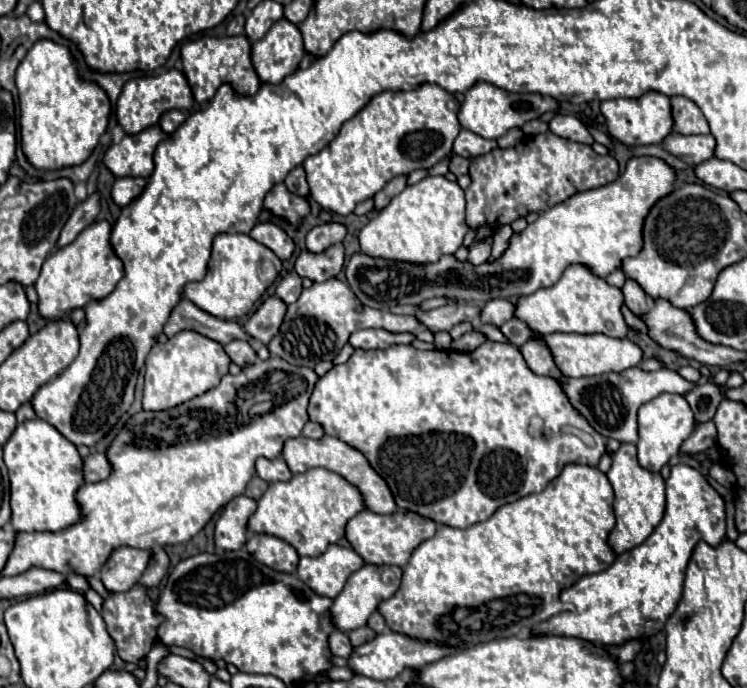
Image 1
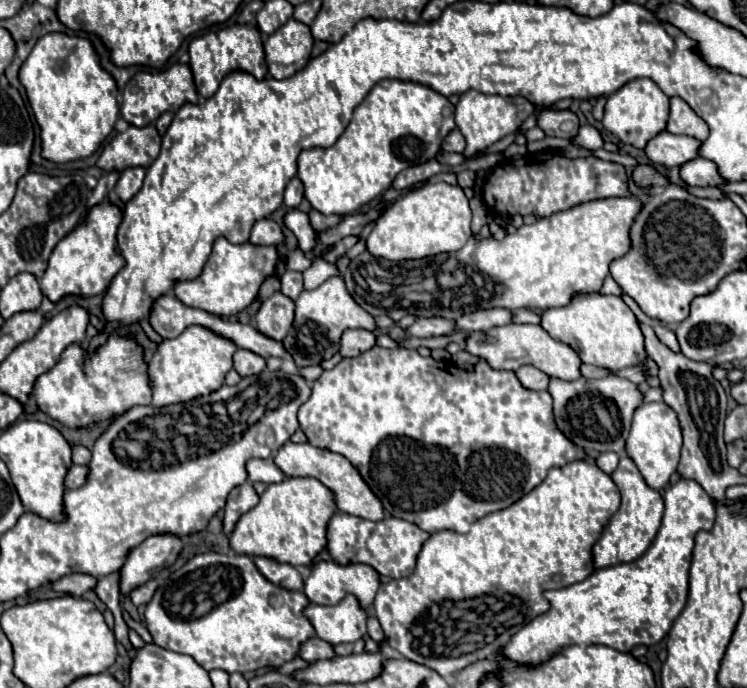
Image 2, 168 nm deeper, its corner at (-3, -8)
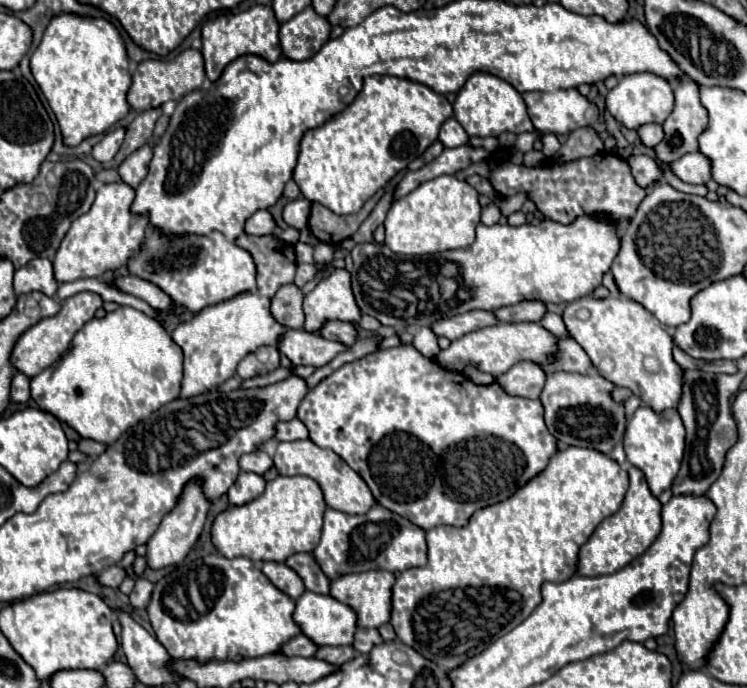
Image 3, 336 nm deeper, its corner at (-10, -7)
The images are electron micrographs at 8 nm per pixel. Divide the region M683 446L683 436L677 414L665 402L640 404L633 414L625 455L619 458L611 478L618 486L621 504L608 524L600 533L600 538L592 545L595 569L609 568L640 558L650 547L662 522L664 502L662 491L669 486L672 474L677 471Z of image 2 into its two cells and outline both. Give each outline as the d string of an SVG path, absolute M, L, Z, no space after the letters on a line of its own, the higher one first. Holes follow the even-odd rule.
M648 402L640 404L633 414L625 455L636 464L640 475L653 490L663 491L669 486L672 474L677 471L683 446L683 436L677 414L665 402Z
M621 455L618 467L612 472L611 478L620 490L621 504L608 524L604 526L600 538L592 545L595 569L609 568L609 566L632 562L632 560L640 558L656 537L664 513L662 492L653 490L646 484L638 467L632 463L628 455Z

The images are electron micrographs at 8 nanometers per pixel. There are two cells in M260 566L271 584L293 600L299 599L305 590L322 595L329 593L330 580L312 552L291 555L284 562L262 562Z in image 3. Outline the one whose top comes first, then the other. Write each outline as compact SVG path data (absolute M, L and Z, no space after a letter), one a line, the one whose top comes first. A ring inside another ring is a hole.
M312 552L297 553L284 561L292 571L296 571L299 578L303 579L306 590L316 594L329 593L330 580L321 570Z
M262 562L260 563L261 572L267 576L272 585L296 600L305 593L306 587L303 579L299 578L296 571L284 562Z

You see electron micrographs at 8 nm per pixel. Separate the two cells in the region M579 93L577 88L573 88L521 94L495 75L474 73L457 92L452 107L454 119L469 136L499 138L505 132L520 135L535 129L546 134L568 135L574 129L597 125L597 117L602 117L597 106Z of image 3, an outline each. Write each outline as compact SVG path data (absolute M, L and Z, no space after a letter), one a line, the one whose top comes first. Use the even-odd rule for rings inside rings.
M489 73L470 75L467 83L456 95L457 99L452 105L454 119L463 126L469 136L499 138L499 135L505 132L520 135L534 130L522 94L495 75Z
M577 88L522 93L534 130L543 131L546 134L568 135L574 129L597 125L595 122L597 121L597 117L602 117L600 110L593 102L591 103L586 97L579 93Z

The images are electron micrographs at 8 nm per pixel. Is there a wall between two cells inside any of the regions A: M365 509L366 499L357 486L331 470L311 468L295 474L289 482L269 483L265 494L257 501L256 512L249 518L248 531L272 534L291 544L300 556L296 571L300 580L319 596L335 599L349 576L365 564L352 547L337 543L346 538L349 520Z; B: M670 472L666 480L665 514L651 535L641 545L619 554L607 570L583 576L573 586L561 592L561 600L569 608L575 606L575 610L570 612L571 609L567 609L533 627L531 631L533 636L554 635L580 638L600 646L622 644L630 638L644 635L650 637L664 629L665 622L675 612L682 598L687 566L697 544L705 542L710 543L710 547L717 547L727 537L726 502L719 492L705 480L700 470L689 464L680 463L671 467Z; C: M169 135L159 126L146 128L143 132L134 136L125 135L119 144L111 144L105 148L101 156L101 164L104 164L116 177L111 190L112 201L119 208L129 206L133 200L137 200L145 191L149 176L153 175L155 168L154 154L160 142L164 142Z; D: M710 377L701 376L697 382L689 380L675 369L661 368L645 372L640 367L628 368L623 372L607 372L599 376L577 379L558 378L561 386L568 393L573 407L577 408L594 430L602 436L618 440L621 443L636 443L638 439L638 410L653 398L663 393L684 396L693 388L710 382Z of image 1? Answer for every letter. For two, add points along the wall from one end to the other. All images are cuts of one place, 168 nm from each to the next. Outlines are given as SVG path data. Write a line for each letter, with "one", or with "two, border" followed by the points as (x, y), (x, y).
A: two, border (336, 543), (331, 543), (316, 556), (300, 557)
B: one
C: two, border (116, 179), (130, 175), (147, 180)
D: one

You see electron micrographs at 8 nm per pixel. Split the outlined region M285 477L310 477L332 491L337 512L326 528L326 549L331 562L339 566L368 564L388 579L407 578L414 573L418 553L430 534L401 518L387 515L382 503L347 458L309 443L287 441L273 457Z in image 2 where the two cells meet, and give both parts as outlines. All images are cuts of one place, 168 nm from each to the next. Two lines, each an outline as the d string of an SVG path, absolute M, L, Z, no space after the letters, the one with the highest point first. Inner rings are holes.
M287 441L278 449L273 459L276 467L280 468L285 477L310 477L320 480L321 484L332 491L337 511L373 521L385 518L386 513L380 500L372 493L356 468L341 454L312 446L309 443Z
M337 511L330 518L326 528L326 549L331 562L339 566L347 564L368 564L381 576L388 579L407 578L414 573L418 553L430 534L401 518L385 515L379 521L351 516Z

